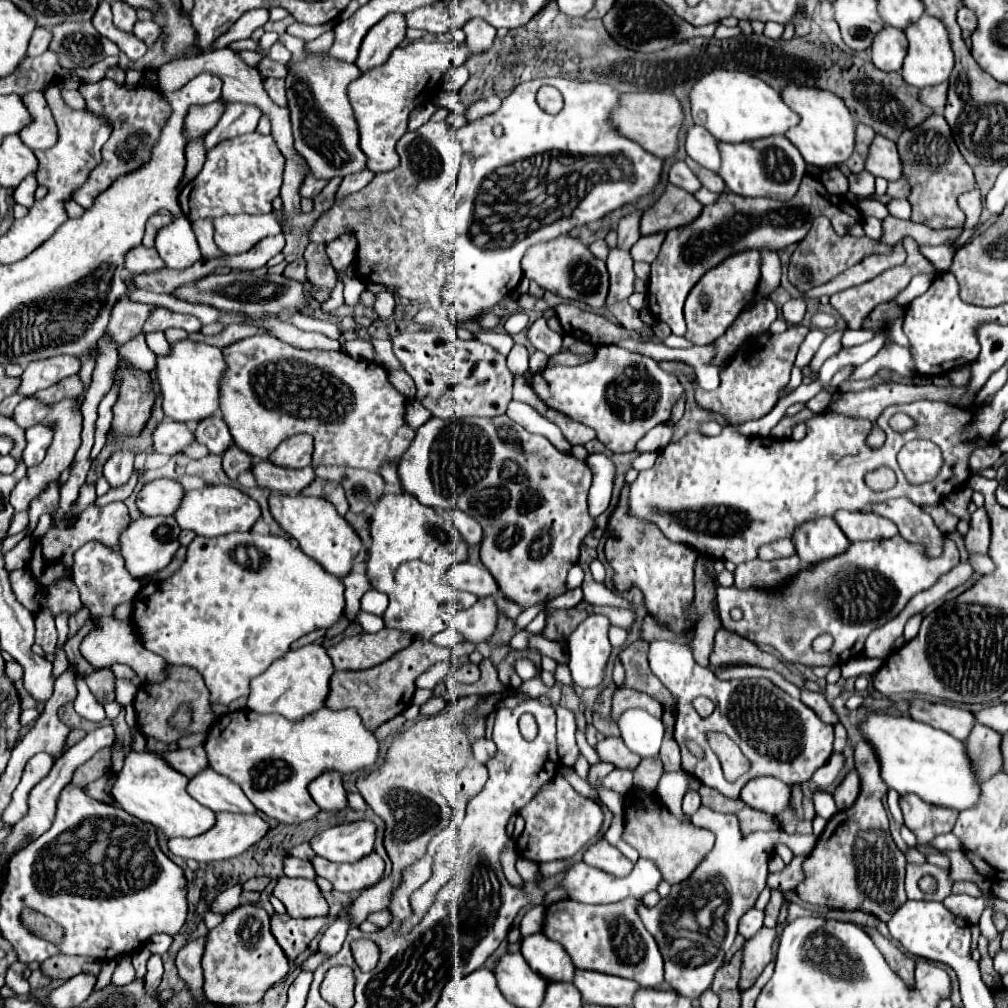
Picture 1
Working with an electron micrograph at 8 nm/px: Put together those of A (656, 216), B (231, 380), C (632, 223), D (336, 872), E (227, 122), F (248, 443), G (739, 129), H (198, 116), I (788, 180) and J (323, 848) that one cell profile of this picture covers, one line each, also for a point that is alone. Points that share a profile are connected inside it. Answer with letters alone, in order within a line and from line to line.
A
B F
C
D
E
G
H
I
J

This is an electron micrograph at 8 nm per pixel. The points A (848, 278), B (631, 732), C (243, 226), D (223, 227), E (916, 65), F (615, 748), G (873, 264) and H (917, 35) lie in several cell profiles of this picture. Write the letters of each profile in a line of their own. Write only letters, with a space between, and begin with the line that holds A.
A G
B
C D
E H
F

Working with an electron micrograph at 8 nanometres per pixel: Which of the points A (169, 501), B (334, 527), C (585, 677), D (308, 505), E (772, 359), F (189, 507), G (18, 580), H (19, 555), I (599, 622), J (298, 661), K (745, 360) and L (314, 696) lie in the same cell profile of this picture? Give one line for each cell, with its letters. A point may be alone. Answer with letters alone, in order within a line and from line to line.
A
B D
C I
E K
F
G
H
J L

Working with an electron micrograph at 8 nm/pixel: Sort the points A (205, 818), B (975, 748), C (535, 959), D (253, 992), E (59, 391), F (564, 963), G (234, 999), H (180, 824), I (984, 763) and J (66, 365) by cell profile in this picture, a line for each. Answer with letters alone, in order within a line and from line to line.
A H
B I
C F
D G
E
J

